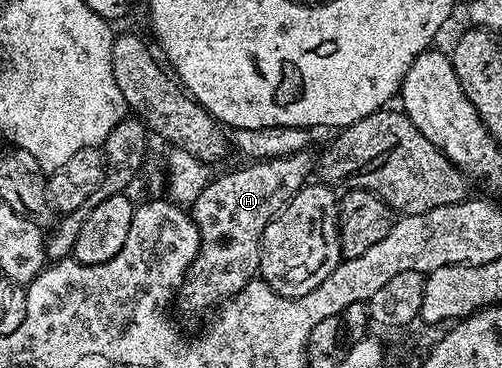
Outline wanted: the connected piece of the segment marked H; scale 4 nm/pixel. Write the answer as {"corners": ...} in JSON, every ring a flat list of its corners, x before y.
{"corners":[[308,151,296,152,290,156,277,156,274,160,249,162,246,168,237,168,234,172,225,172,222,176,214,175,191,205,191,215,199,230,199,250,191,262,181,287,175,293,176,303,181,303,185,312,205,312,216,309,230,300,243,286,247,286,258,275,261,266,261,239,263,230,291,202,293,195,304,188,309,175,314,175,315,160]]}

